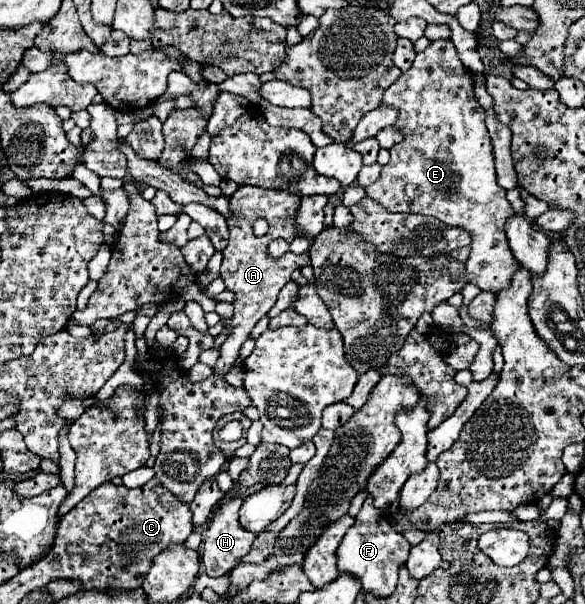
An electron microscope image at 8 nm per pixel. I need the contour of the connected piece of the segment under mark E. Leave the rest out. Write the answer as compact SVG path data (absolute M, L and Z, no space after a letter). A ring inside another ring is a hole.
M435 41L423 53L417 53L413 65L385 89L381 105L395 107L399 111L393 127L401 131L403 141L389 149L391 159L383 165L381 177L365 187L367 197L391 213L423 213L437 217L447 225L467 229L471 233L471 253L465 261L469 281L489 293L507 289L511 277L521 267L519 261L515 261L505 237L505 221L513 215L513 209L505 197L505 189L497 183L493 149L485 127L485 109L475 97L473 73L461 63L455 45L451 45L451 41Z

